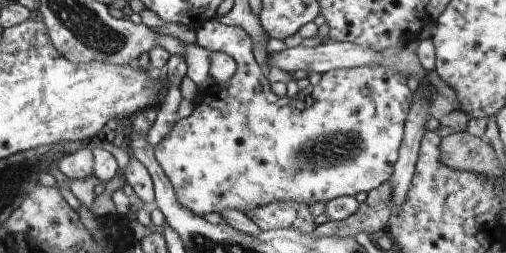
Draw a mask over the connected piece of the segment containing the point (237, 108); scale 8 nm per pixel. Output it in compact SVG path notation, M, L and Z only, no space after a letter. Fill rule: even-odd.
M215 17L206 21L202 27L196 30L196 43L203 49L208 49L210 52L226 53L232 57L237 64L237 71L234 73L232 81L224 83L218 89L217 95L206 97L200 102L195 102L195 108L191 115L183 119L178 119L177 123L172 127L172 130L158 145L154 147L156 162L165 171L166 177L169 178L170 184L176 193L176 198L184 205L191 213L204 218L207 213L220 214L224 209L236 209L236 211L248 211L248 209L256 209L262 205L278 201L296 201L302 204L311 206L320 201L330 202L332 199L341 196L355 196L357 193L369 193L372 189L376 189L390 180L394 165L398 160L398 153L406 123L406 115L410 111L414 95L410 93L408 81L402 73L394 73L392 69L386 67L356 67L348 69L336 69L328 73L322 74L322 79L318 85L308 85L306 89L299 91L296 99L290 97L277 97L272 93L271 84L268 79L261 73L261 69L256 63L253 54L253 43L245 33L244 29L238 26L222 24ZM310 96L313 100L312 105L306 105L306 97Z

